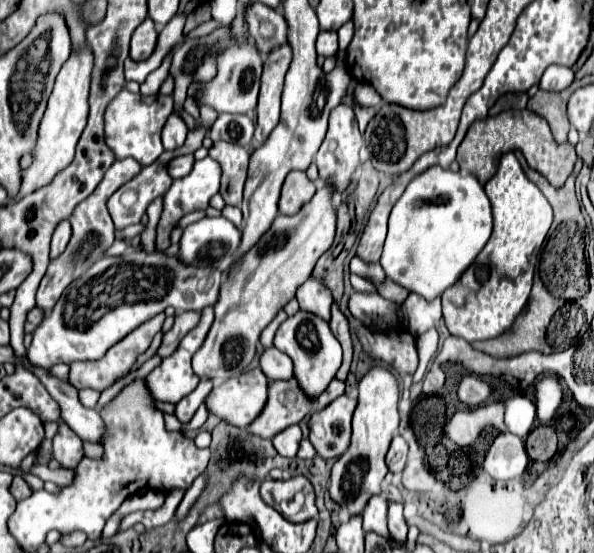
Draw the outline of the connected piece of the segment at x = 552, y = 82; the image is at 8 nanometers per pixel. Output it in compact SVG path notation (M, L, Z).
M549 65L541 77L541 83L539 87L545 89L545 91L563 91L571 85L573 81L573 71L569 67L563 67L563 65Z

